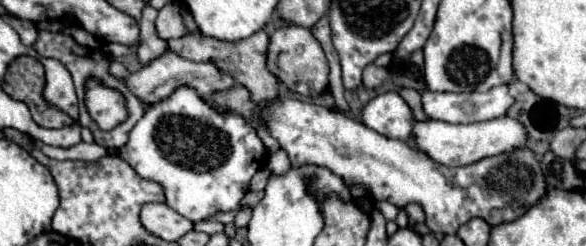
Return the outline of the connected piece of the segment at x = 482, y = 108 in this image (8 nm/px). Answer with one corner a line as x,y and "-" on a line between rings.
501,84
489,92
467,92
467,94
449,94
449,92
431,92
421,94
425,114
433,120
443,120
449,124
467,124
483,122
503,116
515,102
509,94
509,86

